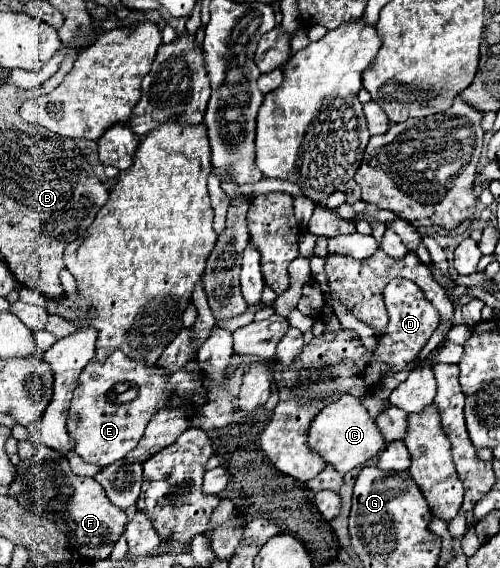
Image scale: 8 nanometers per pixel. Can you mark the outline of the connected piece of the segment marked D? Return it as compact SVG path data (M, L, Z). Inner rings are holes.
M395 278L385 286L383 298L389 314L389 324L377 340L375 350L367 350L361 338L355 336L355 332L345 330L337 336L313 338L301 348L301 354L297 354L297 362L293 362L293 366L273 366L273 378L279 390L279 404L275 406L273 418L261 432L259 440L263 452L279 472L299 482L309 482L311 478L321 474L325 468L325 460L309 450L307 442L307 432L313 418L317 416L317 410L329 406L343 394L363 398L377 384L383 384L391 370L401 372L405 368L413 368L419 352L435 332L439 314L415 282ZM299 394L305 396L301 398Z

